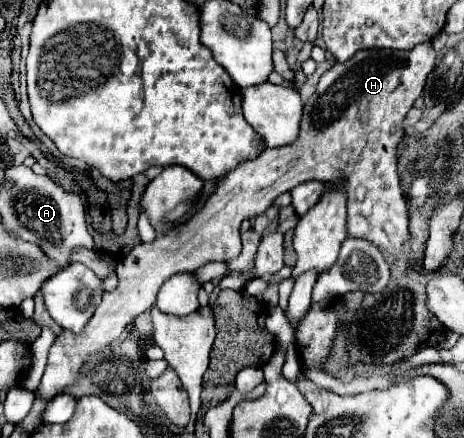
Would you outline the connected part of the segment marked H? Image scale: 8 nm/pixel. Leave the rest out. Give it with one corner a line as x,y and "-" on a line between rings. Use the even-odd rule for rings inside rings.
431,43
409,51
361,49
351,59
335,63
323,73
317,91
305,103
301,137
293,145
265,149
261,157
241,163
233,175
225,177
205,201
205,205
177,231
157,237
153,243
139,243
117,265
119,287
103,293
103,301
87,327
75,335
63,331
49,349
45,373
35,395
47,407
63,389
77,383
85,359
117,341
135,317
155,305
159,287
173,275
197,271
211,261
231,261
241,253
239,225
267,211
285,191
303,181
331,181
347,195
349,237
369,239
375,247
393,257
411,243
409,207
401,191
397,173
397,147
405,135
403,121
407,111
425,87
425,79
435,65

